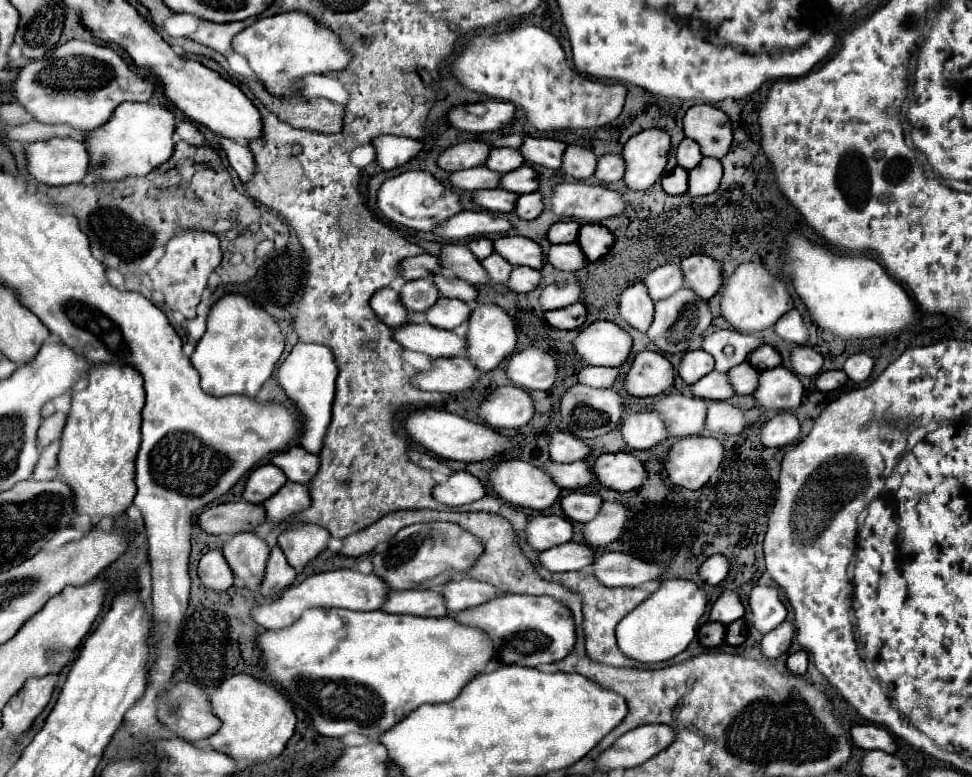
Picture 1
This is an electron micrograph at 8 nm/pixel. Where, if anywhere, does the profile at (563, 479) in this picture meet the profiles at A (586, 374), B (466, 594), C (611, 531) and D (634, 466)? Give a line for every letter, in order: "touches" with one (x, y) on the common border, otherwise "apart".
A: apart
B: apart
C: apart
D: touches (592, 473)

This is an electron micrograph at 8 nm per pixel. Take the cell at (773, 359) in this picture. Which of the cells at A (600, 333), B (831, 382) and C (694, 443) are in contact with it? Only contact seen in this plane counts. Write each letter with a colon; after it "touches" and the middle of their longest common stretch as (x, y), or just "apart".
A: apart
B: apart
C: apart

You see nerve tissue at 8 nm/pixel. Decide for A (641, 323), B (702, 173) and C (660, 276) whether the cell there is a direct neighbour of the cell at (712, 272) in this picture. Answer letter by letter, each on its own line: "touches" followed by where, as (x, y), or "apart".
A: apart
B: apart
C: touches (682, 274)

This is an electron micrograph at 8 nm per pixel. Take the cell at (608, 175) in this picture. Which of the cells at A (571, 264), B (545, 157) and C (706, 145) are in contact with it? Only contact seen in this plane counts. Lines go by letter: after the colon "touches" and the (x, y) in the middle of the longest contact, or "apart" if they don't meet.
A: apart
B: apart
C: apart

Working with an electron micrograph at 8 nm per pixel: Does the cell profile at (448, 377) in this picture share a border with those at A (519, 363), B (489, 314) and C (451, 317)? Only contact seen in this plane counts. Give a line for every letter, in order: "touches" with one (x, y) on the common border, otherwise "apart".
A: apart
B: touches (473, 364)
C: apart

